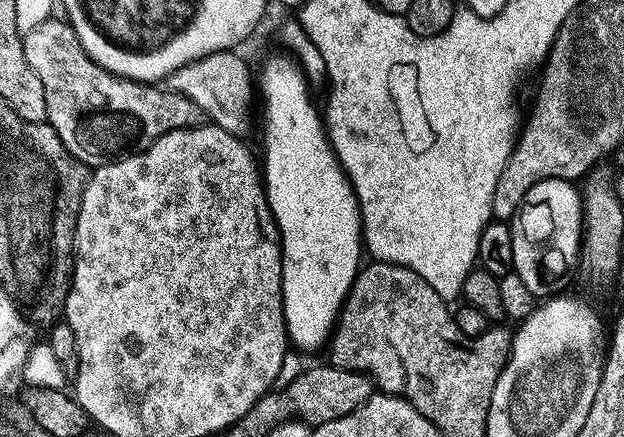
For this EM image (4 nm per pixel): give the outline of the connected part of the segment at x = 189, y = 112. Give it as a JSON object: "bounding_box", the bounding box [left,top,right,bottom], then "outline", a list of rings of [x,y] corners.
{"bounding_box":[22,17,204,168],"outline":[[[51,17],[36,25],[36,29],[25,32],[22,40],[24,57],[28,57],[28,65],[40,77],[40,85],[44,85],[44,101],[48,101],[46,114],[50,126],[56,129],[60,141],[77,159],[85,163],[87,168],[102,167],[127,153],[141,151],[151,147],[156,140],[164,137],[164,133],[172,133],[176,129],[197,127],[203,122],[204,114],[188,97],[175,91],[167,91],[165,86],[138,83],[135,79],[124,79],[104,69],[80,45],[76,33],[65,18]]]}

